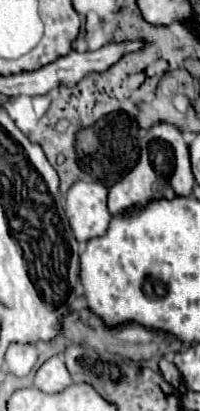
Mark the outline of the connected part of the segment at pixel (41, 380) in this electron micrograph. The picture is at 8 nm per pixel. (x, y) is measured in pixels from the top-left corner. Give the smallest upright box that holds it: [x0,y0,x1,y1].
[34,355,72,393]

